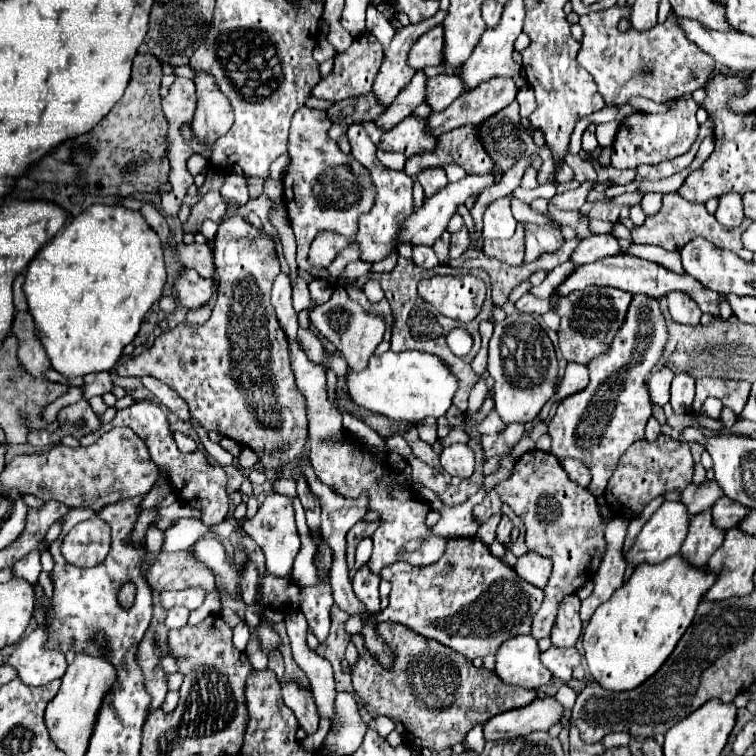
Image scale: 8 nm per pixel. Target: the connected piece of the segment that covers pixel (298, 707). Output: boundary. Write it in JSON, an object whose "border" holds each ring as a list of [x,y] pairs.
{"border":[[[290,682],[282,688],[282,698],[284,698],[284,704],[296,714],[300,728],[304,728],[308,736],[314,734],[318,730],[318,714],[316,714],[312,692]]]}

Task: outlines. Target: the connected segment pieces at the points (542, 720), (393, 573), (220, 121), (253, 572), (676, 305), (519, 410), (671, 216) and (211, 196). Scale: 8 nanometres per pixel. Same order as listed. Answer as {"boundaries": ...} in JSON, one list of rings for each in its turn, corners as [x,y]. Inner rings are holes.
{"boundaries":[[[[554,696],[536,698],[528,706],[508,710],[484,724],[486,740],[510,740],[536,730],[550,730],[564,716],[564,706]]],[[[456,538],[450,540],[450,546],[446,548],[446,554],[434,562],[434,566],[410,566],[406,562],[396,562],[390,566],[384,566],[380,570],[380,576],[392,584],[390,592],[390,604],[378,614],[370,614],[370,624],[378,622],[396,622],[404,624],[406,628],[438,640],[456,652],[464,654],[468,660],[484,658],[488,654],[496,654],[502,642],[532,632],[532,618],[542,606],[544,592],[526,580],[518,578],[514,570],[502,562],[502,558],[496,558],[486,544],[482,544],[478,538]]],[[[196,74],[194,82],[198,92],[198,106],[192,120],[194,136],[200,144],[212,146],[230,130],[234,114],[230,110],[228,98],[218,90],[214,78],[210,78],[208,74]]],[[[246,562],[246,574],[244,574],[244,580],[242,580],[242,600],[246,604],[254,602],[256,588],[258,588],[258,570],[252,562]]],[[[670,292],[668,296],[668,310],[674,322],[678,324],[688,324],[688,326],[698,326],[700,324],[700,308],[696,306],[696,302],[682,292]]],[[[514,312],[502,322],[494,324],[494,336],[490,340],[488,354],[488,372],[494,380],[494,402],[502,422],[532,422],[542,406],[554,396],[558,380],[554,346],[534,316]]],[[[670,192],[670,194],[664,194],[660,212],[648,216],[642,226],[634,226],[634,228],[630,230],[630,234],[632,234],[632,242],[636,242],[636,244],[656,244],[656,246],[662,246],[664,250],[680,250],[680,248],[686,246],[686,242],[690,242],[692,238],[702,236],[702,238],[710,240],[714,246],[726,248],[726,250],[738,254],[742,260],[750,262],[754,254],[752,254],[750,250],[746,250],[746,248],[742,246],[742,240],[740,240],[740,236],[742,236],[742,232],[746,230],[748,224],[750,224],[750,222],[744,222],[744,224],[738,226],[738,228],[724,228],[724,226],[720,226],[720,224],[716,222],[716,218],[714,218],[712,214],[706,212],[704,204],[688,202],[688,200],[684,200],[678,192]]],[[[208,192],[192,208],[188,222],[182,228],[184,228],[184,232],[198,234],[200,232],[200,226],[204,224],[204,220],[214,220],[216,224],[220,224],[224,220],[224,216],[226,216],[226,204],[224,204],[220,192]]]]}

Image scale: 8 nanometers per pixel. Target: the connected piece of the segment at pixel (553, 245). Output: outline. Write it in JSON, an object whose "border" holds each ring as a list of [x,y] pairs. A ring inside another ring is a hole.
{"border":[[[526,226],[526,256],[524,262],[536,260],[544,252],[558,250],[564,244],[560,230],[550,226]]]}

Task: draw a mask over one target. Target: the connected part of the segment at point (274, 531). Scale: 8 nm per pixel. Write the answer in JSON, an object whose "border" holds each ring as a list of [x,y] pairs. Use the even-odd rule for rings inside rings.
{"border":[[[268,494],[264,504],[260,506],[258,514],[250,522],[242,524],[242,528],[264,550],[268,574],[272,574],[276,578],[286,578],[290,574],[294,558],[300,550],[300,536],[298,536],[298,530],[294,524],[294,510],[292,510],[290,498],[282,496],[282,494]]]}

